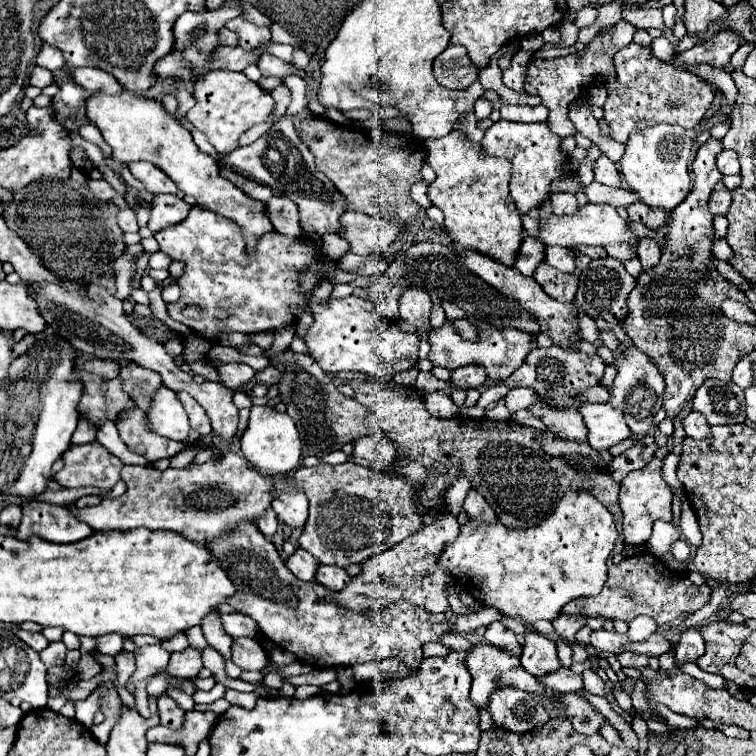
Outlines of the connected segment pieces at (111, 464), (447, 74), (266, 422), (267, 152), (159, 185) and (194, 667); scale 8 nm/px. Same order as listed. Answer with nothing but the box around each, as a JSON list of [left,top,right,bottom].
[[55,441,123,489],[433,45,479,90],[241,407,301,475],[221,75,347,235],[129,161,177,195],[165,647,203,679]]

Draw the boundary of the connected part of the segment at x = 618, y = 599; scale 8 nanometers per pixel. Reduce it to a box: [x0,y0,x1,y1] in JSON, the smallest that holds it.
[563,553,711,627]

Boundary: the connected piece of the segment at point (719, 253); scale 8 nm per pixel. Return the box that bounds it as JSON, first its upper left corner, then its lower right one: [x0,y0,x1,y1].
[711,239,733,261]

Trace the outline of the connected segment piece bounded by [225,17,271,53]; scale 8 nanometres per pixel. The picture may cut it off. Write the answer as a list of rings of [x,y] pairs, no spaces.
[[[235,17],[235,19],[227,21],[225,27],[235,31],[237,37],[239,37],[239,45],[245,51],[251,51],[251,53],[259,51],[259,47],[271,39],[271,33],[269,33],[267,27],[257,27],[253,23],[245,21],[243,17]]]

